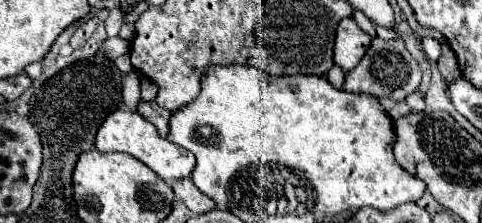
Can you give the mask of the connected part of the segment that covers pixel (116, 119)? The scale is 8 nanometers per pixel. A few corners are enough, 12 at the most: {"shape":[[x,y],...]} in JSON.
{"shape":[[137,111],[111,113],[99,151],[133,155],[165,183],[189,177],[195,157]]}

